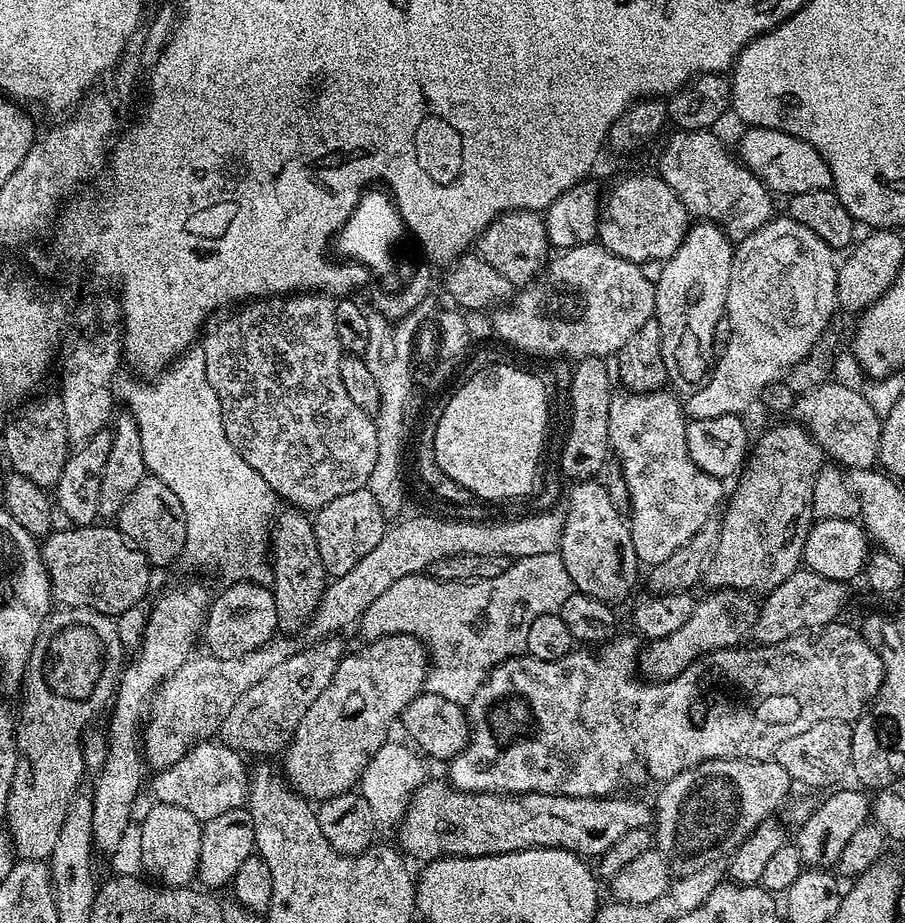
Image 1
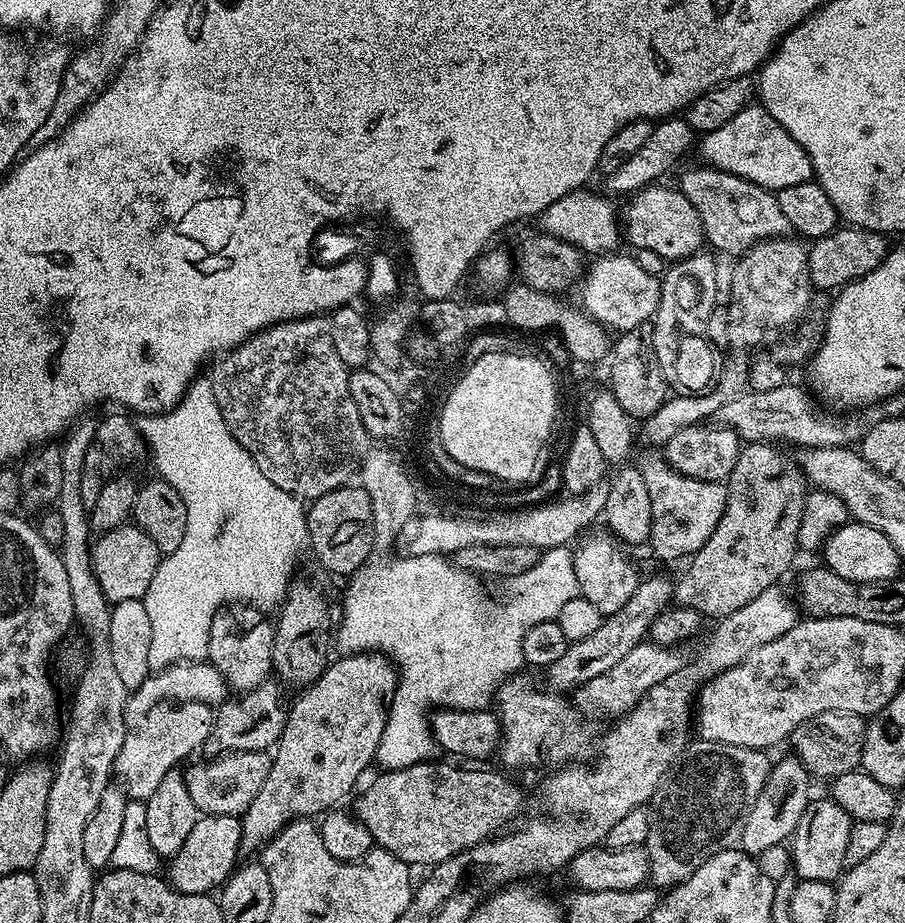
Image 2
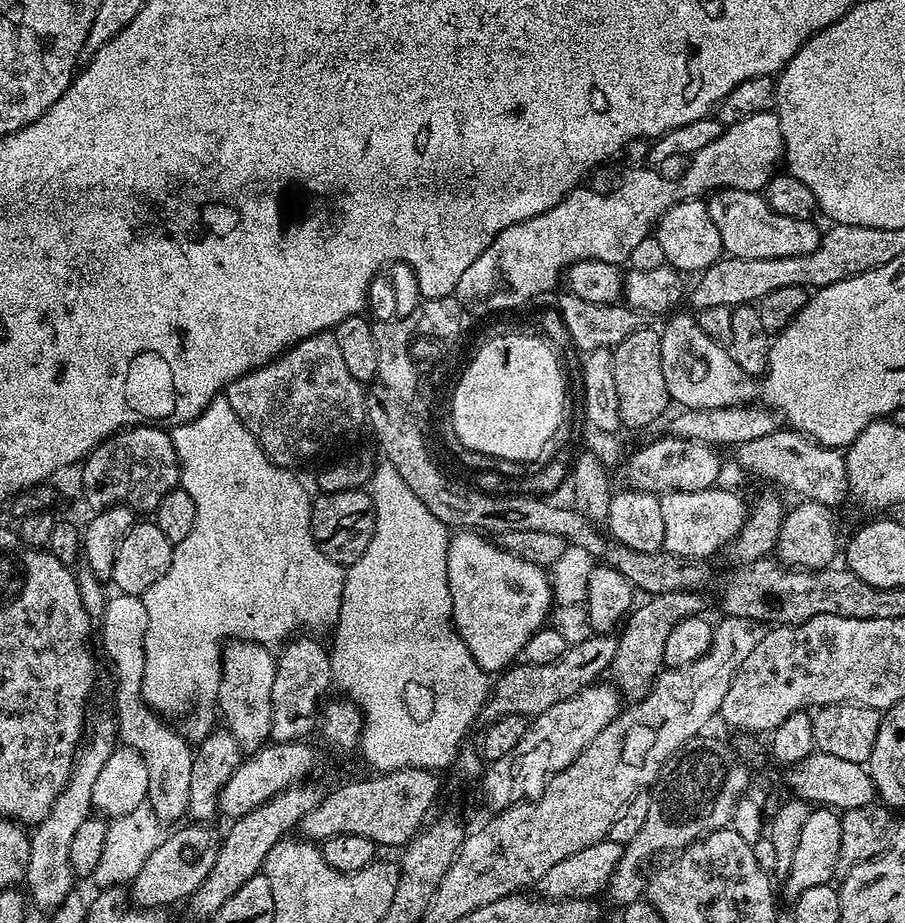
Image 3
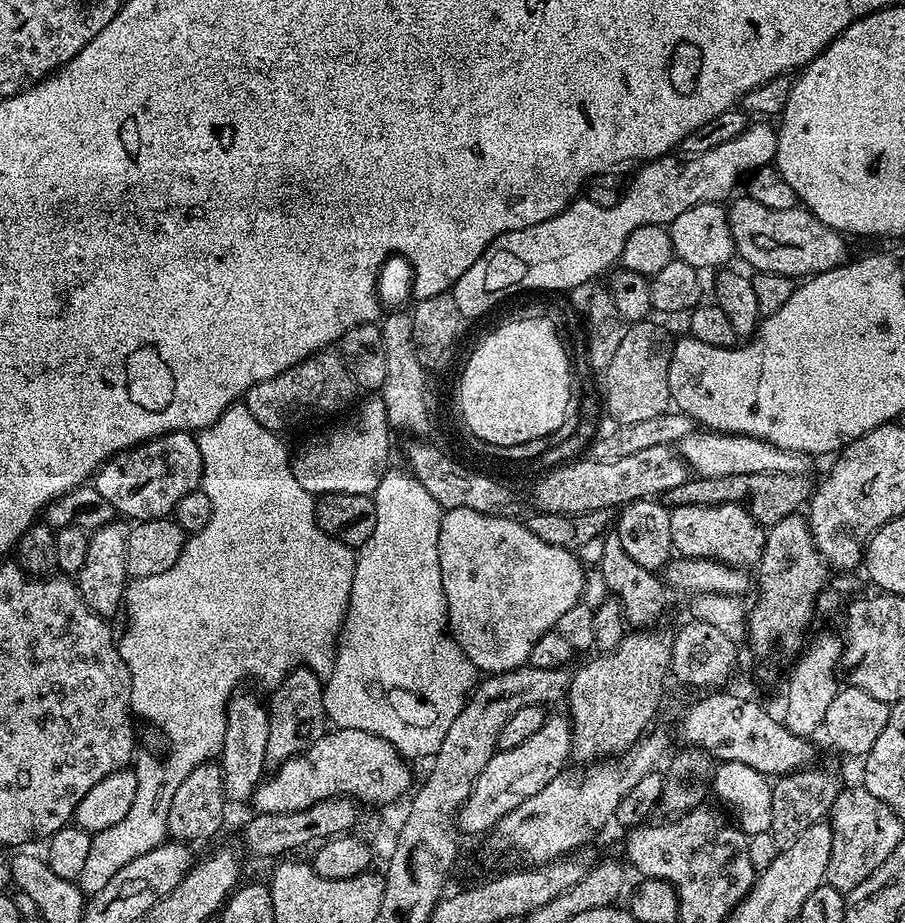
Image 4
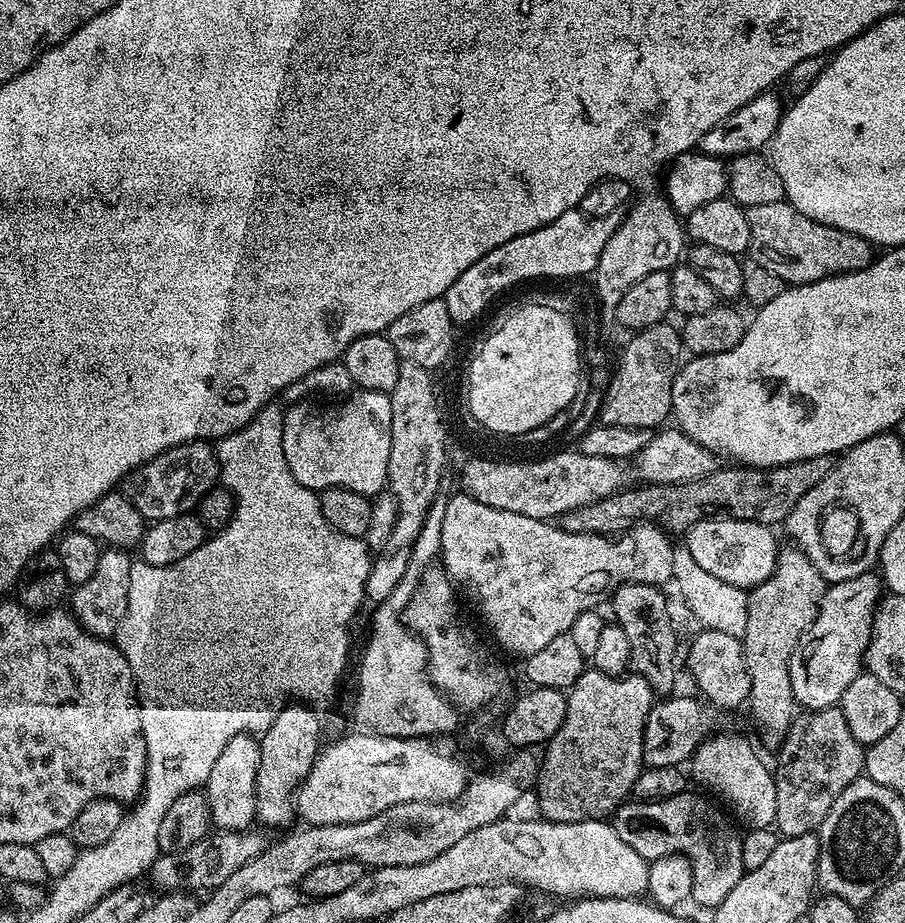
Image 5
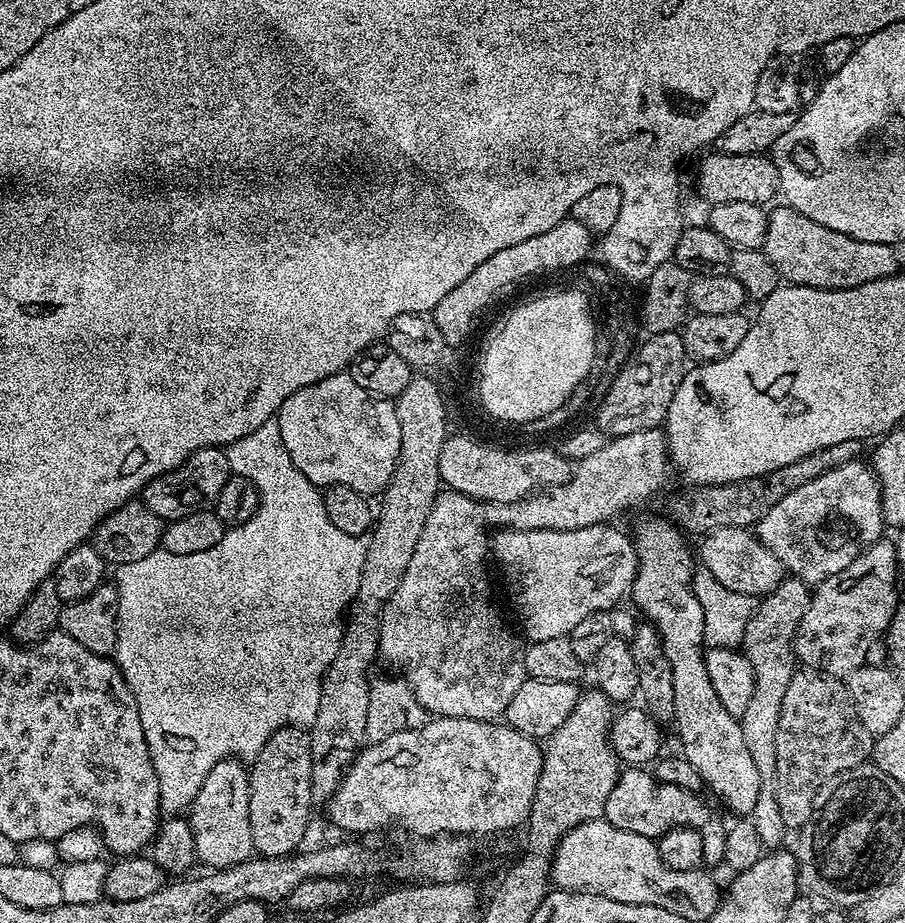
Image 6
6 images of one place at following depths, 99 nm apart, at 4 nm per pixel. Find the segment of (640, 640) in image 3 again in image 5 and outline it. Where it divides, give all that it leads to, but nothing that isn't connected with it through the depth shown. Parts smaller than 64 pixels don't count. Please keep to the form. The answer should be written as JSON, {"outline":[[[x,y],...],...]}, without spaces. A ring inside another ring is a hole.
{"outline":[[[589,667],[566,695],[566,718],[543,749],[544,760],[542,756],[538,764],[534,793],[540,799],[539,815],[552,824],[602,820],[611,817],[633,795],[638,774],[645,767],[644,727],[654,693],[646,678],[635,674],[611,676]]]}

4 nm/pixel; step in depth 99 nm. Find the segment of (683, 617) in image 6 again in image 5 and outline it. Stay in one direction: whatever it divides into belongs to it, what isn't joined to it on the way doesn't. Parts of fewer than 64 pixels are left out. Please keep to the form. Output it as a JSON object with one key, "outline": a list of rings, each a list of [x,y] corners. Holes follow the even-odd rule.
{"outline":[[[732,732],[709,735],[696,747],[690,767],[691,779],[709,788],[717,801],[725,800],[732,807],[733,814],[744,823],[745,829],[773,827],[776,818],[776,781],[769,765],[767,768],[760,761],[750,741]]]}

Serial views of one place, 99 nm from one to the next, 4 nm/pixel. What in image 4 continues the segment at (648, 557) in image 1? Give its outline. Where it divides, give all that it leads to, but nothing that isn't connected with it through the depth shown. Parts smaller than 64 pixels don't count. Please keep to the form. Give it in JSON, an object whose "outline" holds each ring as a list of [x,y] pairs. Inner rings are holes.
{"outline":[[[742,504],[680,506],[670,511],[670,538],[681,556],[706,558],[745,570],[759,565],[764,549],[765,525],[758,523]]]}

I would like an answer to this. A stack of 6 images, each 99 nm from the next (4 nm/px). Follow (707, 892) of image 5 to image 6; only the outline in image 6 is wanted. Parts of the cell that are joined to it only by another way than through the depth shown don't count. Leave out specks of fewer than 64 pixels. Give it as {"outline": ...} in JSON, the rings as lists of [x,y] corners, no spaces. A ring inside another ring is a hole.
{"outline":[[[628,766],[614,782],[610,798],[606,798],[603,819],[608,820],[610,826],[618,826],[618,830],[630,830],[630,834],[642,834],[651,840],[666,835],[672,828],[691,826],[702,838],[703,863],[720,866],[726,850],[726,824],[702,797],[682,786],[660,783],[651,771],[643,767]]]}

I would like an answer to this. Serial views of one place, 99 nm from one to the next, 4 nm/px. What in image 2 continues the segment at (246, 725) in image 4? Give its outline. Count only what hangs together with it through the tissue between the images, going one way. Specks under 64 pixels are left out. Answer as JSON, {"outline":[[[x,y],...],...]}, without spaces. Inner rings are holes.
{"outline":[[[225,606],[212,620],[206,660],[222,673],[233,693],[249,692],[273,675],[272,655],[276,629],[273,621],[264,620],[264,616],[261,609],[251,606]]]}

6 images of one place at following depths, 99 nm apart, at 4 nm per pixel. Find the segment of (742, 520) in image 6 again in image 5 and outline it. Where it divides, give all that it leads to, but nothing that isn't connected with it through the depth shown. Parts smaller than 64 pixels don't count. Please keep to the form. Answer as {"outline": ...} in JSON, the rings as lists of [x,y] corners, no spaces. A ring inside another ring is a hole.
{"outline":[[[832,456],[802,459],[777,468],[749,468],[747,466],[717,467],[714,474],[690,482],[677,484],[641,483],[641,488],[625,487],[598,502],[578,506],[559,517],[558,527],[574,534],[621,535],[637,522],[657,524],[669,534],[687,533],[698,522],[713,516],[729,516],[735,520],[779,525],[794,510],[798,499],[812,490],[829,474],[835,461]]]}

